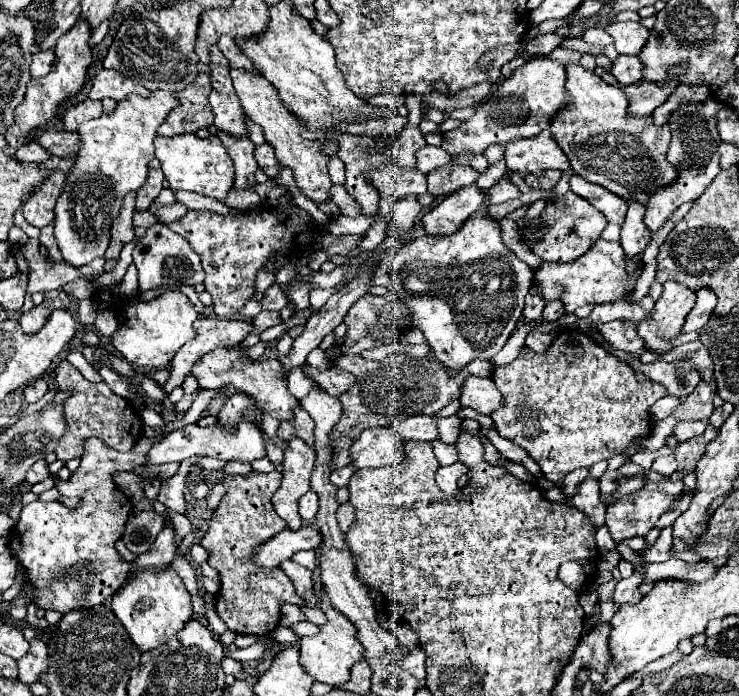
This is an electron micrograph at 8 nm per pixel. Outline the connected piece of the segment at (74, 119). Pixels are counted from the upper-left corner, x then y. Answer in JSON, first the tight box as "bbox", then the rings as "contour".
{"bbox":[65,100,103,132],"contour":[[[83,100],[71,108],[67,108],[65,112],[65,130],[69,132],[77,132],[77,128],[85,122],[85,120],[93,120],[99,118],[103,114],[103,106],[101,102],[93,102],[93,100]]]}

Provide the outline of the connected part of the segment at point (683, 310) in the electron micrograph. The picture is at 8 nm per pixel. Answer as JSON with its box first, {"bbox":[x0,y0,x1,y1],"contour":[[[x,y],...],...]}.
{"bbox":[637,282,695,350],"contour":[[[665,282],[663,292],[655,302],[653,312],[641,324],[637,324],[637,334],[653,350],[671,350],[669,340],[681,334],[685,316],[695,306],[695,292],[677,282]]]}

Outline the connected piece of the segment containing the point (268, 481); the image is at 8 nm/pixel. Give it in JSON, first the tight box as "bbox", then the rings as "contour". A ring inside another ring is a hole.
{"bbox":[200,470,303,636],"contour":[[[277,470],[271,474],[253,472],[247,478],[225,476],[223,482],[227,482],[229,492],[225,494],[225,498],[214,511],[209,528],[200,540],[201,546],[209,550],[209,564],[217,570],[221,580],[221,588],[215,598],[215,610],[231,632],[265,636],[277,628],[283,602],[303,606],[303,600],[295,594],[293,584],[281,572],[279,566],[261,568],[251,562],[253,552],[265,540],[271,540],[277,532],[287,528],[285,520],[277,516],[271,504],[271,496],[281,484],[281,474]],[[245,586],[251,588],[249,594],[239,590]]]}

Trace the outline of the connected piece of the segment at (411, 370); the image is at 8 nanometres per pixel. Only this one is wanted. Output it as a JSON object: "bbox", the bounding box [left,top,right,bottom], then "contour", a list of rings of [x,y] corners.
{"bbox":[331,354,491,468],"contour":[[[393,354],[383,358],[381,362],[363,360],[361,356],[339,356],[333,360],[333,366],[347,370],[355,376],[355,384],[351,390],[347,390],[339,400],[343,404],[343,416],[339,424],[333,428],[331,440],[333,440],[333,460],[331,468],[343,468],[349,464],[349,448],[351,442],[357,440],[357,436],[371,426],[393,426],[399,424],[403,418],[427,414],[433,416],[441,408],[445,408],[451,400],[457,400],[461,396],[461,384],[469,376],[491,376],[491,362],[487,360],[473,360],[467,364],[465,370],[457,372],[455,376],[449,376],[445,366],[437,362],[435,358],[411,358],[407,354]]]}

